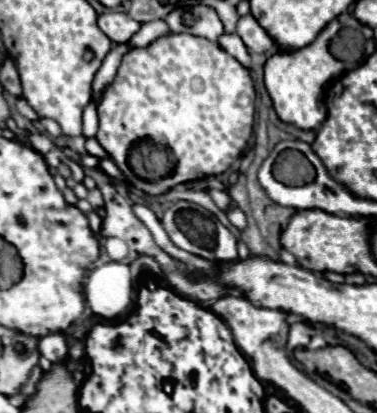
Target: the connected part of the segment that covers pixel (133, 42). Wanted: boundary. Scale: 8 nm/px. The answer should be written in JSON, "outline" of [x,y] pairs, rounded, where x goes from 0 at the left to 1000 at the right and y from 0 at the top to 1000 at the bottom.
{"outline":[[[390,53],[374,63],[374,73],[342,97],[342,111],[353,116],[385,116],[390,107],[401,107],[406,97],[416,97],[422,87],[438,82],[438,68],[432,58],[416,58],[416,53]]]}

